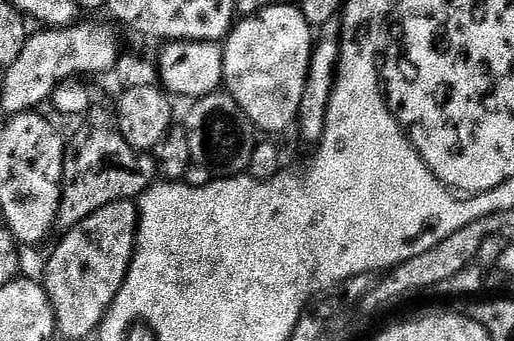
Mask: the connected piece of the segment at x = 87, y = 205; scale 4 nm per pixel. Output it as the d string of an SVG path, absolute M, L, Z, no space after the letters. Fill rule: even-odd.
M113 125L82 126L66 147L58 226L67 231L108 204L137 200L155 185L158 177L158 166L153 157L134 150Z

